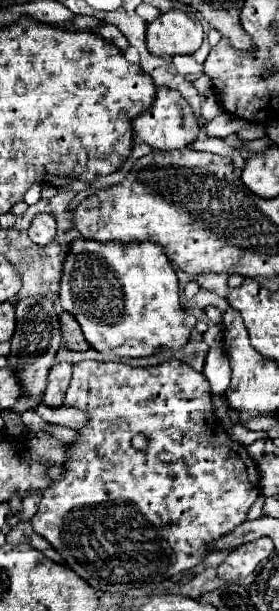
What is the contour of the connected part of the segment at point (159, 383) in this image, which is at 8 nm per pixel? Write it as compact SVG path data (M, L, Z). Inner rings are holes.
M172 359L168 363L162 363L158 367L148 367L148 369L134 369L128 367L124 363L98 363L98 361L80 361L74 365L72 369L72 381L66 393L66 407L76 407L82 409L90 415L90 421L84 429L80 429L80 437L76 441L72 441L70 447L70 459L64 467L66 467L66 477L62 477L60 481L52 481L50 489L46 489L46 493L42 495L40 501L40 509L38 513L32 517L32 529L42 535L68 563L68 567L72 571L76 571L76 575L80 575L90 587L98 589L98 591L126 591L132 589L136 585L148 585L148 583L160 583L172 575L178 575L182 571L188 571L192 567L196 567L208 553L208 545L218 541L220 537L228 535L230 531L234 531L238 525L242 525L246 521L248 509L250 505L256 501L256 497L260 495L260 475L258 475L258 467L254 463L254 459L250 459L250 455L246 453L246 449L242 445L238 445L236 441L228 439L226 431L222 429L222 423L218 423L216 417L212 417L212 393L210 393L210 385L204 379L202 373L196 373L192 367ZM134 433L144 433L148 437L148 445L146 449L138 451L130 445L130 439ZM210 441L230 441L230 445L214 445Z

